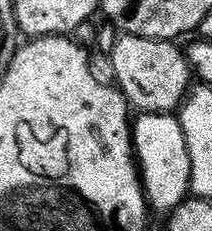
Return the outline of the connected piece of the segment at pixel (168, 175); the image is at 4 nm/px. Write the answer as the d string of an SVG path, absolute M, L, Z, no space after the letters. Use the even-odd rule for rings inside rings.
M170 113L139 114L132 123L132 138L149 210L162 211L161 213L173 211L177 203L187 198L189 191L186 190L192 186L188 149L184 145L184 133L177 118Z

